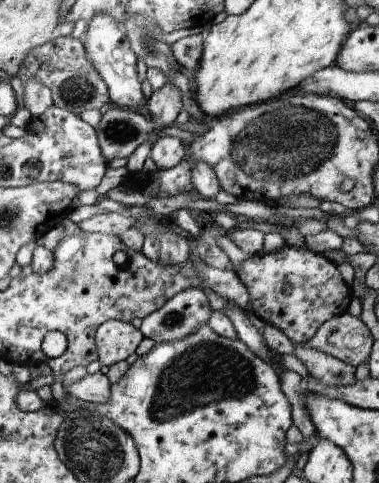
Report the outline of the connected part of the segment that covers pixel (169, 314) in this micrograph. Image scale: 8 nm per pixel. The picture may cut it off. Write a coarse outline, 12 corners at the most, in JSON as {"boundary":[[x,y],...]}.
{"boundary":[[188,287],[142,321],[155,344],[206,325],[202,288]]}

